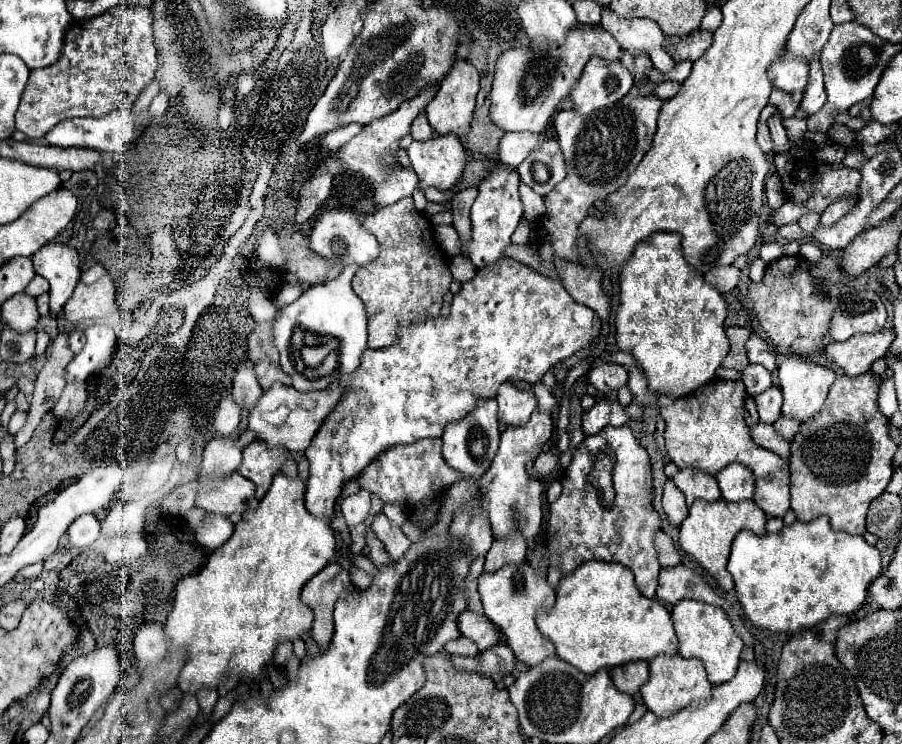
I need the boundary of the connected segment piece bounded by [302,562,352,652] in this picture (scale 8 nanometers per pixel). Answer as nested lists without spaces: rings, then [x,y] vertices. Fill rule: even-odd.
[[[338,562],[326,564],[302,588],[302,602],[314,612],[312,638],[322,652],[328,648],[334,632],[334,618],[332,618],[334,604],[348,590],[352,590],[350,574]]]

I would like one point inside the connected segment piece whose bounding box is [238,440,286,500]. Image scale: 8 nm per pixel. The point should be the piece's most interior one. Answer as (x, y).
(259, 463)

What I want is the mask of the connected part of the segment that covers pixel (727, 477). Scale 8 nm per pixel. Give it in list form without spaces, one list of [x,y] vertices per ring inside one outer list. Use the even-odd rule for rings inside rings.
[[[732,462],[716,474],[722,498],[728,502],[740,502],[754,496],[754,474],[748,466]]]

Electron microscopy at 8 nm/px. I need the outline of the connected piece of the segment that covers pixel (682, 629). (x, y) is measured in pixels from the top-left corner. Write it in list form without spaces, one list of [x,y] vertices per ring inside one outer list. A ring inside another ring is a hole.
[[[682,600],[674,606],[672,610],[672,620],[674,628],[678,632],[678,654],[684,658],[698,658],[704,662],[708,680],[712,684],[722,684],[730,680],[736,674],[738,662],[740,662],[740,652],[742,652],[742,640],[736,634],[728,614],[712,604],[698,602],[698,600]]]

